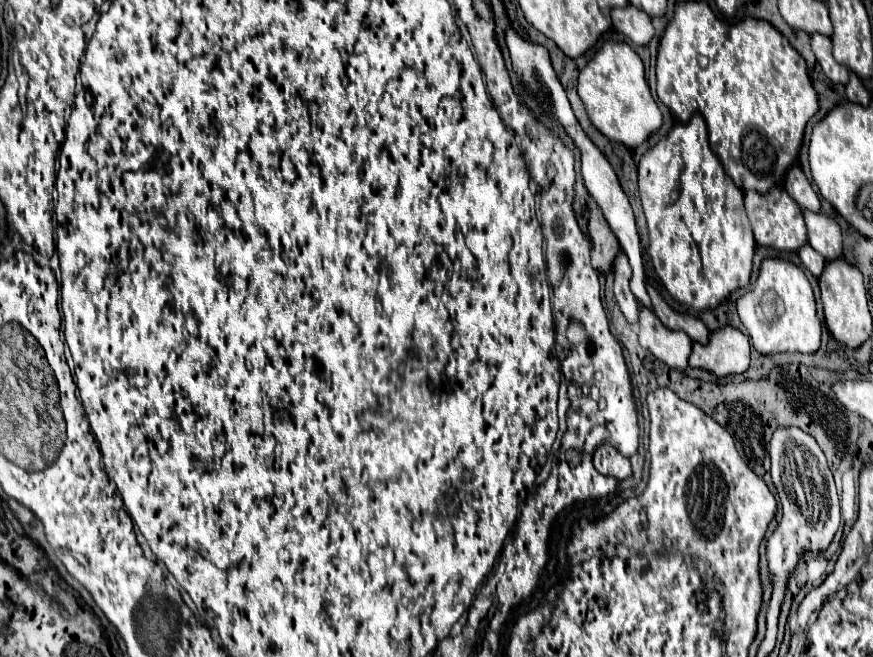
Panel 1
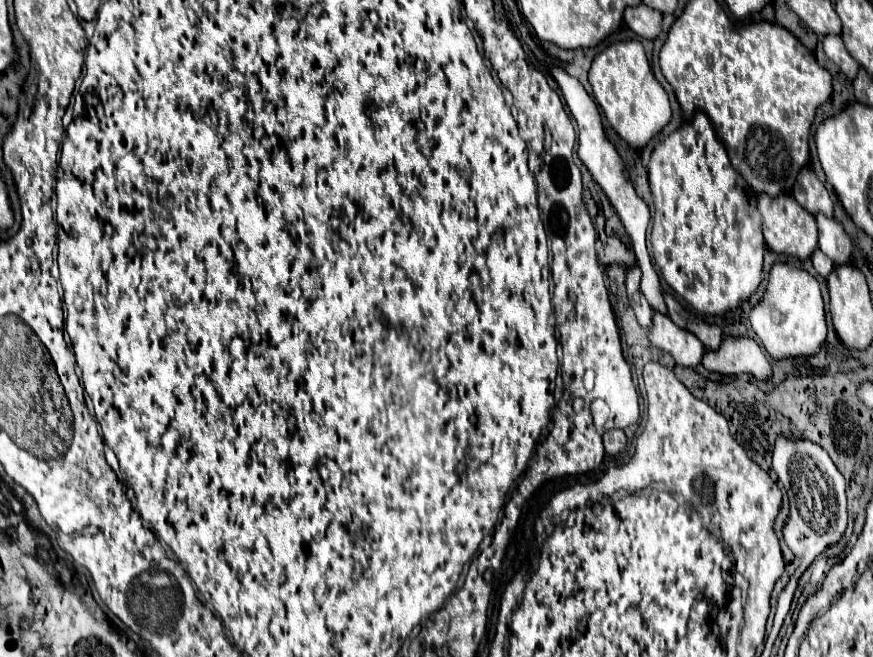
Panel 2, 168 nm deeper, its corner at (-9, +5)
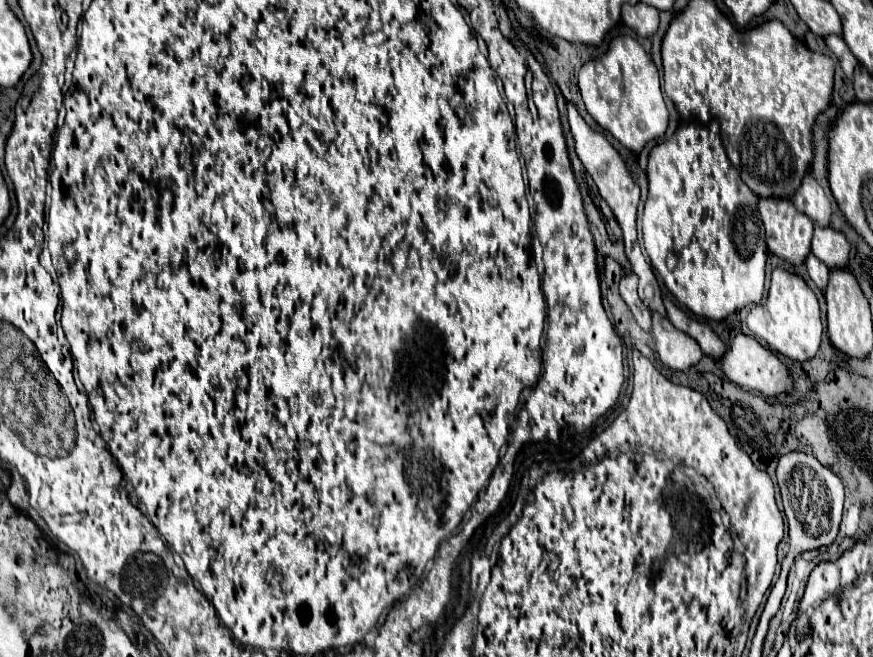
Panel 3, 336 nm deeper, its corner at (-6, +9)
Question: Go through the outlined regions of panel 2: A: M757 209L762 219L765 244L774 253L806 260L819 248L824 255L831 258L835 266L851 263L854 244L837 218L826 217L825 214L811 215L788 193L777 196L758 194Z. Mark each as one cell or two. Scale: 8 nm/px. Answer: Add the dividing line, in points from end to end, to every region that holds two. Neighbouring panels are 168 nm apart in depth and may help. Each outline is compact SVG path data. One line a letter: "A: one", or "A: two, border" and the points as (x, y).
A: two, border (815, 216), (817, 232), (818, 247)

